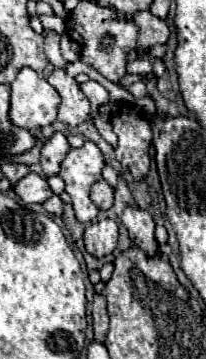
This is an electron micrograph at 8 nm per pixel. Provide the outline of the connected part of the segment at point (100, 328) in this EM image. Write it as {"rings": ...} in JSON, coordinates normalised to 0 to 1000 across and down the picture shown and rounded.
{"rings":[[[461,816],[451,833],[451,916],[461,916],[461,944],[471,950],[510,950],[510,928],[529,916],[529,877],[519,877],[519,838],[500,822]]]}

